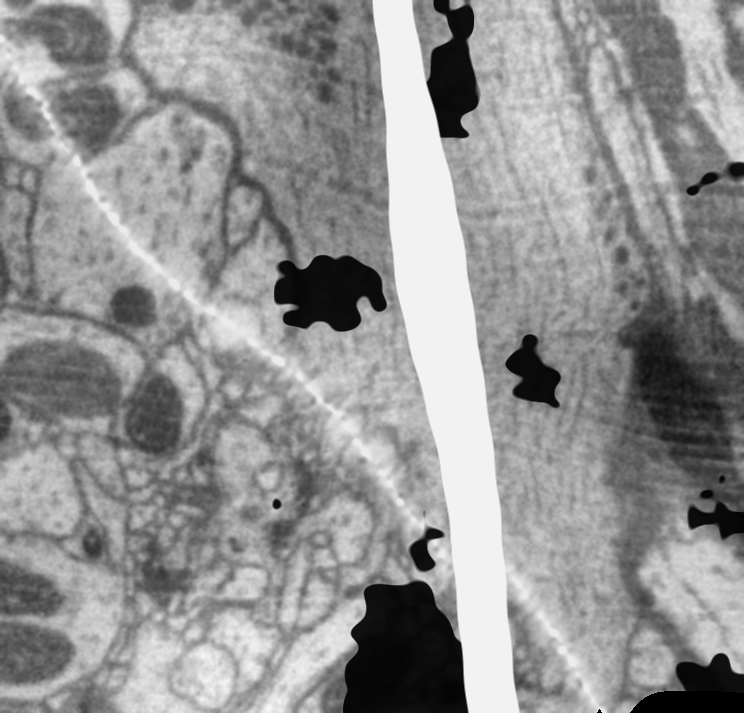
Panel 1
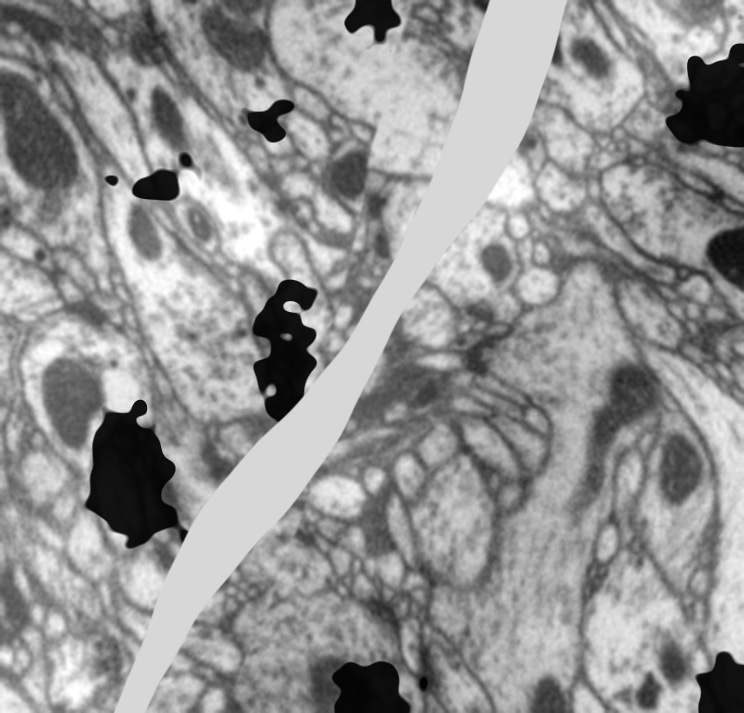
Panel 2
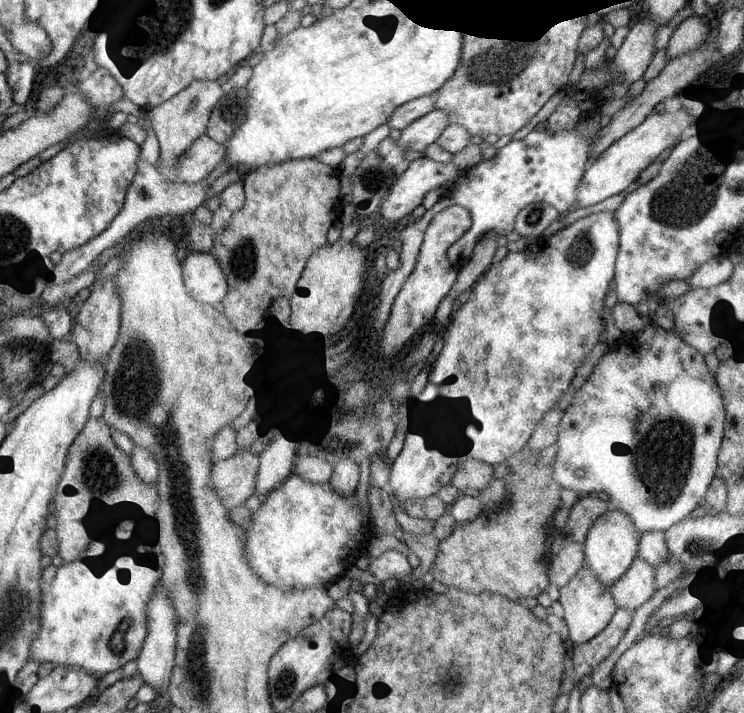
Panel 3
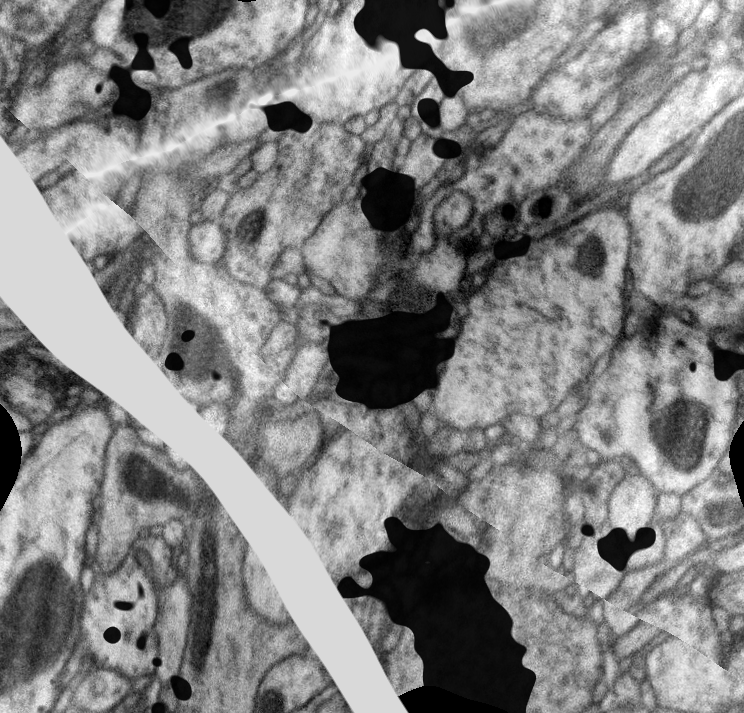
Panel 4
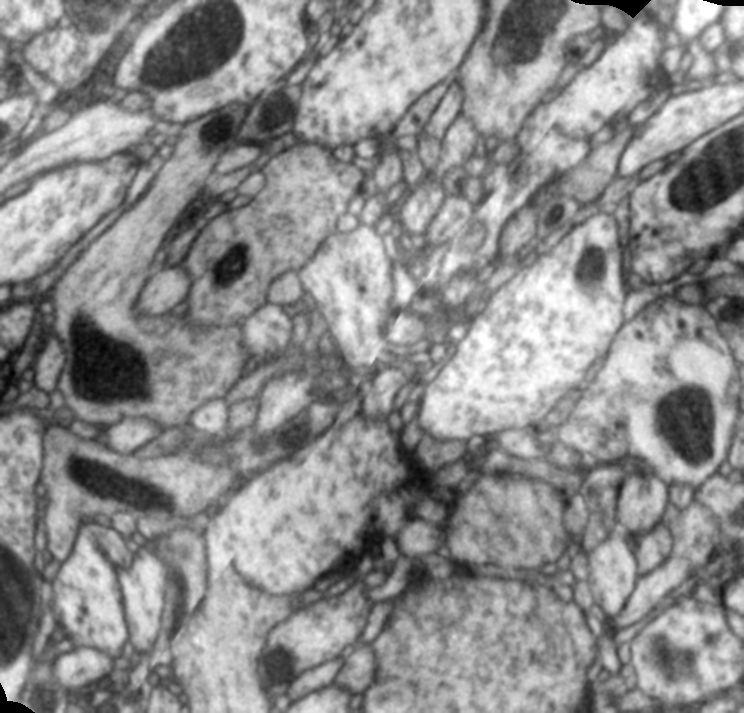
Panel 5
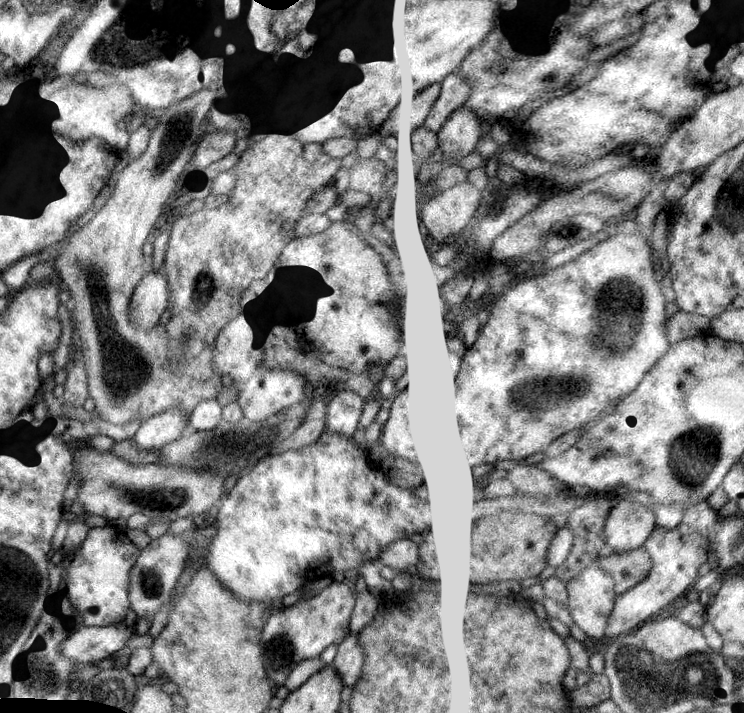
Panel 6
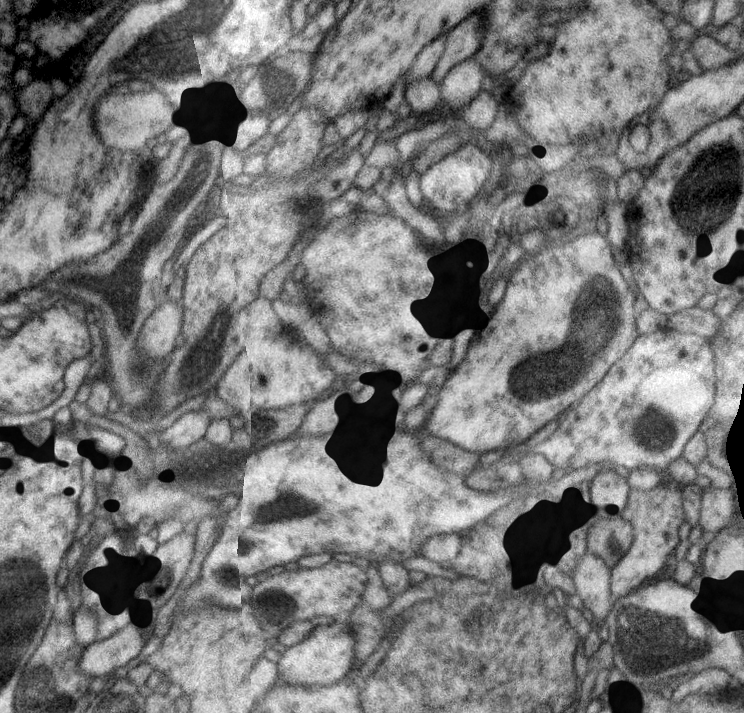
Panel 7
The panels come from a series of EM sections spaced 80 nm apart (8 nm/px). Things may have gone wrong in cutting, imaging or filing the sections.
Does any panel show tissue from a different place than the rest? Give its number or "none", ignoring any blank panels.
1

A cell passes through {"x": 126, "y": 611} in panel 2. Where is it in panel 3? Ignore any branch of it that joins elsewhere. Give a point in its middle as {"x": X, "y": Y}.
{"x": 586, "y": 659}

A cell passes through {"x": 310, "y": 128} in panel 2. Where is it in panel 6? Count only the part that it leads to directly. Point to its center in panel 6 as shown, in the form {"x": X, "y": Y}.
{"x": 455, "y": 92}

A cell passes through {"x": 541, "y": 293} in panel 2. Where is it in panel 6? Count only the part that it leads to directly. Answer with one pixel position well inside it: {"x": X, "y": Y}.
{"x": 153, "y": 294}

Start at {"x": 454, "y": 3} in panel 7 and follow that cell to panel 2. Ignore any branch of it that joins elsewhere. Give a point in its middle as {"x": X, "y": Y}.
{"x": 383, "y": 58}

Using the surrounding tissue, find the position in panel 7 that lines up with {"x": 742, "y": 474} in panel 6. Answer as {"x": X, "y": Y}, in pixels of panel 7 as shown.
{"x": 704, "y": 449}

